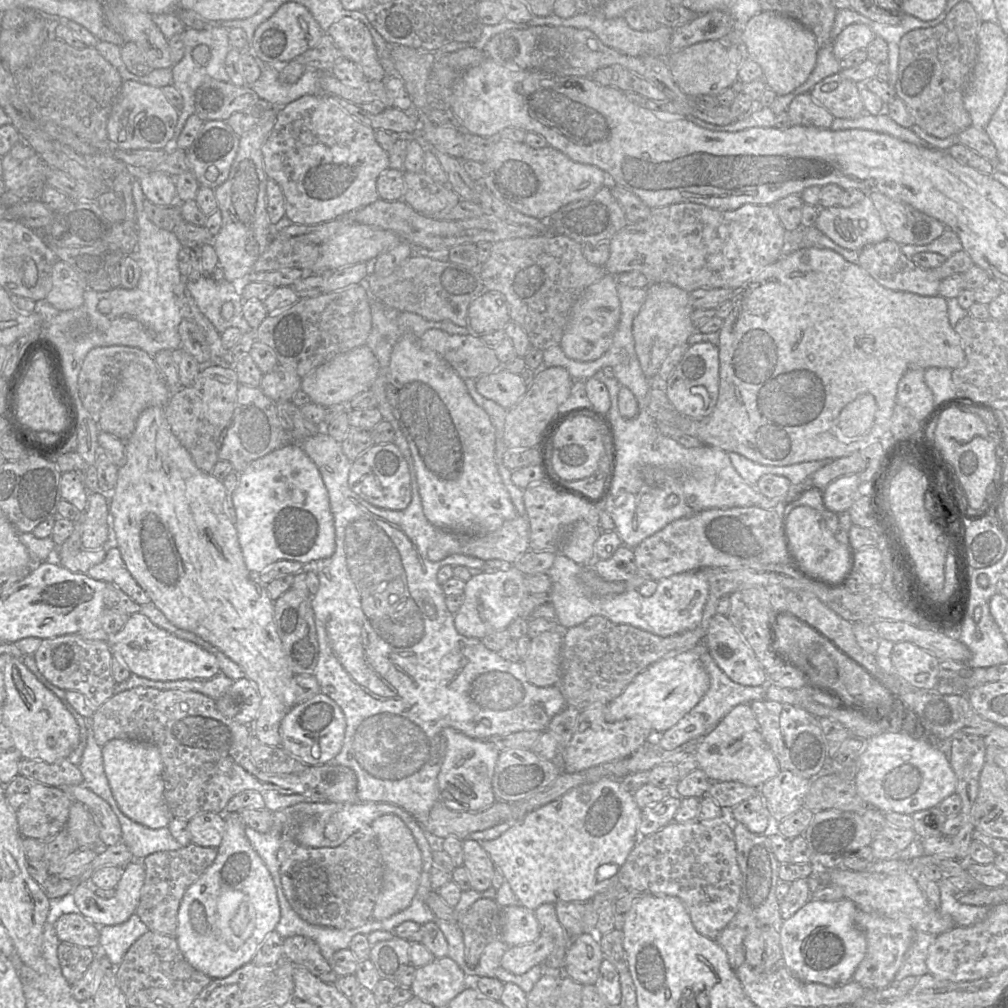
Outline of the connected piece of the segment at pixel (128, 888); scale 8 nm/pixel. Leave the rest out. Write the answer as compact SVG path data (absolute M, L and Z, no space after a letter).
M133 860L124 867L122 877L115 887L115 895L104 899L99 897L94 888L88 882L80 882L72 891L75 903L81 913L97 926L117 925L127 921L133 914L139 903L141 889L145 881L145 866L141 860Z

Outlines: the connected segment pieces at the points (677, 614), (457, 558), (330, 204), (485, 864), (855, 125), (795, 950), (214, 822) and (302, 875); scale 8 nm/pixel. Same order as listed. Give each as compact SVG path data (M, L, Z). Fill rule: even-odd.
M556 553L554 563L548 575L552 581L550 598L556 612L556 621L562 630L577 626L591 616L603 616L616 624L629 624L641 630L658 636L671 636L695 629L701 622L703 610L709 594L709 585L700 571L689 571L671 575L657 582L657 589L651 596L643 596L637 590L627 590L621 594L596 596L592 594L580 581L583 567L561 553Z
M370 298L370 307L372 327L365 345L372 350L379 362L379 374L371 390L369 391L374 393L378 400L377 409L379 409L380 413L382 414L383 421L390 422L393 425L395 430L395 440L393 444L399 448L409 463L411 472L412 499L410 504L403 510L389 510L373 506L358 496L350 488L348 479L352 461L344 454L341 442L334 440L326 433L319 433L315 436L306 438L301 442L293 442L298 443L301 446L304 452L319 469L329 496L336 535L336 549L331 557L306 564L319 579L319 587L316 593L311 597L311 607L315 615L319 642L319 661L313 675L315 676L320 687L320 693L327 695L333 701L335 701L342 709L346 719L346 729L341 750L333 760L326 764L346 766L355 772L357 776L357 797L359 802L387 802L393 804L409 813L423 828L421 822L427 819L431 808L439 802L439 787L437 778L441 769L444 753L443 741L441 737L441 732L444 728L453 728L467 737L479 740L487 740L492 736L506 735L521 731L543 732L547 730L551 719L562 710L567 708L568 704L559 685L538 687L531 684L526 677L525 668L521 662L510 662L503 659L498 653L486 648L480 639L468 638L459 634L454 626L454 614L448 610L446 605L447 596L444 594L442 586L437 580L439 569L443 566L450 565L467 567L469 569L480 569L481 571L485 572L495 572L509 568L512 563L508 563L503 560L482 560L461 554L448 555L439 561L431 561L427 558L428 549L430 548L434 537L440 533L440 530L432 525L423 513L421 498L418 493L415 474L412 467L412 456L409 445L403 435L401 427L398 425L391 412L388 399L386 403L382 394L380 393L384 380L384 373L385 371L389 370L393 348L403 336L402 331L394 321L395 315L400 312L385 307L375 298Z
M304 95L279 108L275 125L262 146L262 154L268 177L277 182L282 189L285 198L285 216L290 219L293 224L313 225L330 221L379 200L376 186L377 178L382 172L389 169L388 153L377 143L375 130L358 121L337 103L329 100L325 95Z
M464 840L463 854L463 866L469 871L472 890L483 892L492 887L495 866L480 842Z
M886 113L876 115L865 114L855 119L834 118L831 123L831 130L863 129L885 133L894 136L905 142L928 147L927 142L919 138L910 128L905 128L893 121Z
M846 898L834 902L808 901L782 923L783 965L803 982L839 986L852 980L867 951L865 935L856 924L856 912L856 905Z
M205 812L188 821L191 843L218 848L226 829L225 817L219 813Z
M303 814L281 824L278 851L280 885L291 908L312 925L349 930L365 925L381 891L384 865L375 833L365 827L333 848L311 848L296 842Z

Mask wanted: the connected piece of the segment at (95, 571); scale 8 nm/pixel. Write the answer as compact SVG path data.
M117 547L108 549L105 559L100 564L91 567L86 574L93 579L117 586L140 605L151 603L148 594L127 569Z

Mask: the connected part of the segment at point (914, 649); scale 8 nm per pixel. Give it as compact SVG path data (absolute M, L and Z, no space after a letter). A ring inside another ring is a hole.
M895 643L890 659L895 673L915 688L934 689L939 682L939 659L913 643Z

